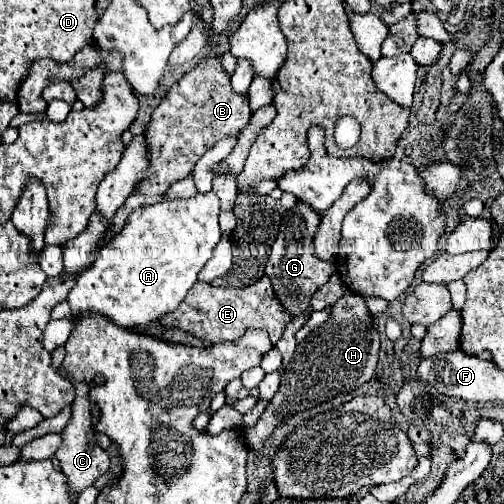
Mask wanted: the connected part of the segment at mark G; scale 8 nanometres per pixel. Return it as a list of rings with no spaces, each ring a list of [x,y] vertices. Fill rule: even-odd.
[[[296,203],[292,209],[288,209],[282,215],[282,223],[280,223],[280,231],[278,237],[270,249],[270,257],[266,261],[266,275],[272,281],[272,289],[282,305],[284,311],[288,311],[292,317],[296,315],[310,315],[312,307],[312,295],[328,283],[330,275],[336,271],[334,263],[328,261],[320,261],[314,257],[312,253],[312,237],[316,233],[316,225],[320,223],[320,215],[316,215],[314,209],[308,209],[308,205],[304,203]]]

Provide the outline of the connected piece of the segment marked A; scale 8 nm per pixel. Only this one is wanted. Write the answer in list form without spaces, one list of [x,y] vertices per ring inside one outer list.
[[[196,193],[188,201],[160,201],[156,205],[134,209],[120,233],[116,233],[98,253],[98,259],[76,279],[76,285],[68,293],[72,315],[60,321],[50,321],[44,331],[44,347],[52,353],[58,345],[64,345],[70,337],[76,321],[84,313],[100,313],[112,323],[126,329],[146,329],[166,313],[178,309],[190,287],[196,283],[200,269],[212,257],[212,249],[222,239],[218,227],[220,199],[216,193]]]

